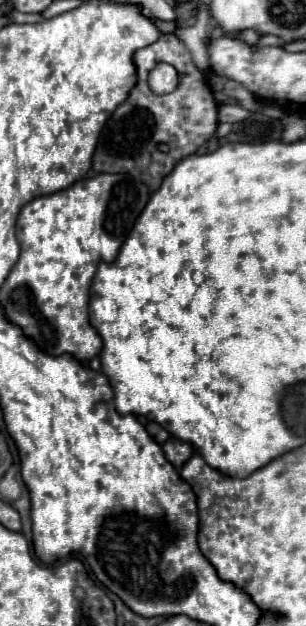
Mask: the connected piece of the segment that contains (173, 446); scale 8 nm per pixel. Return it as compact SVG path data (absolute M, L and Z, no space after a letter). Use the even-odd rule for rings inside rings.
M170 437L170 439L162 445L162 449L164 449L166 459L168 459L176 469L180 469L180 467L192 457L192 453L194 453L194 447L192 447L190 443L186 443L186 441L182 441L182 439L176 439L176 437Z

